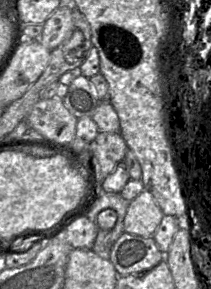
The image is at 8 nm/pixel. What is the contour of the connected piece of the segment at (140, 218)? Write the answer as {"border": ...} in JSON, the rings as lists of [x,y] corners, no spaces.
{"border":[[[143,189],[130,201],[123,223],[124,232],[152,238],[163,216],[153,196]]]}

